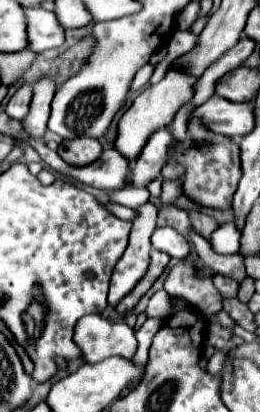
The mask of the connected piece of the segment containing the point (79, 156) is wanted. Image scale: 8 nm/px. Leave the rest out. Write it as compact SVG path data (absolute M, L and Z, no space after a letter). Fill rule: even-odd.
M78 137L78 139L64 139L58 147L58 155L76 167L88 165L92 161L96 161L102 153L102 147L98 143L98 139L90 139L90 137Z

